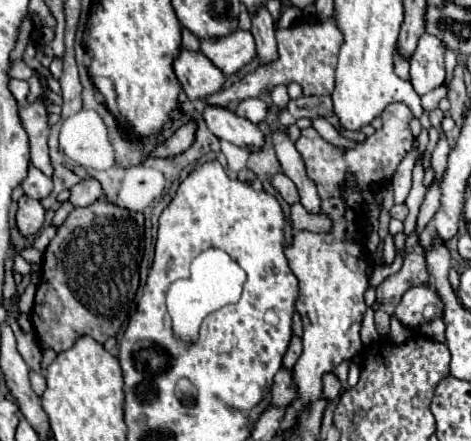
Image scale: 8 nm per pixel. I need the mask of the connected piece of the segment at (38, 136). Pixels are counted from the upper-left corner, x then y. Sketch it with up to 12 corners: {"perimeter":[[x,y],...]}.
{"perimeter":[[41,99],[21,107],[31,163],[53,175],[47,111]]}

